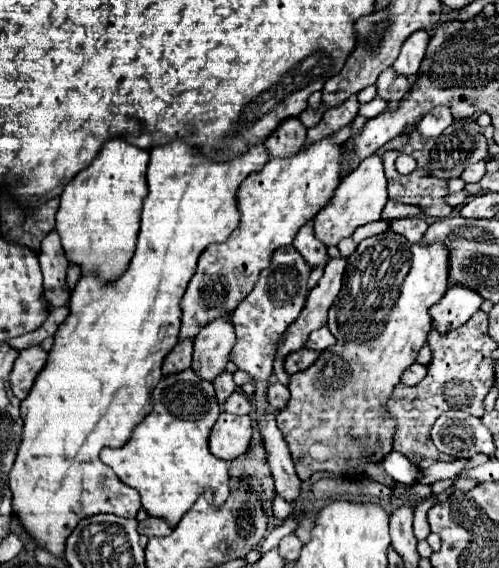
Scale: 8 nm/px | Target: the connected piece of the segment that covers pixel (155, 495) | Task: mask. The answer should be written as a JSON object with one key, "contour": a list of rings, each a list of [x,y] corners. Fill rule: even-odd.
{"contour":[[[191,368],[167,376],[153,390],[153,412],[135,428],[123,448],[101,450],[101,460],[113,468],[121,482],[141,494],[147,516],[163,518],[175,528],[201,492],[213,490],[215,506],[229,496],[229,464],[209,452],[209,432],[219,414],[213,384],[197,378]]]}

